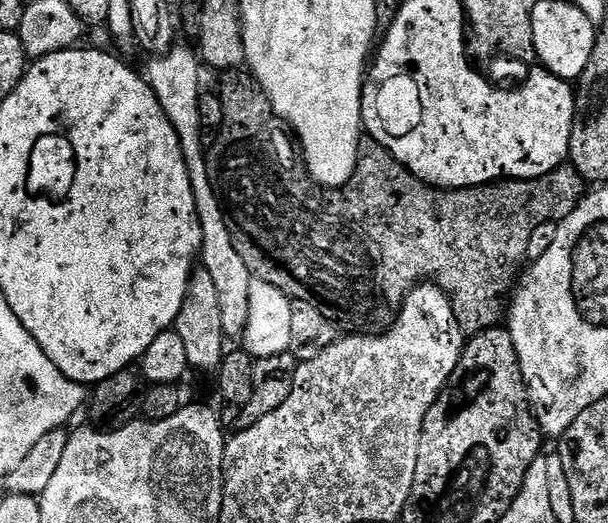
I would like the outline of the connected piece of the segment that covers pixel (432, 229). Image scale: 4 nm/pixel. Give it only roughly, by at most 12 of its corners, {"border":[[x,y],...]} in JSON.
{"border":[[247,70],[210,186],[253,278],[381,336],[425,282],[497,327],[571,166],[433,188],[375,142],[308,175]]}

